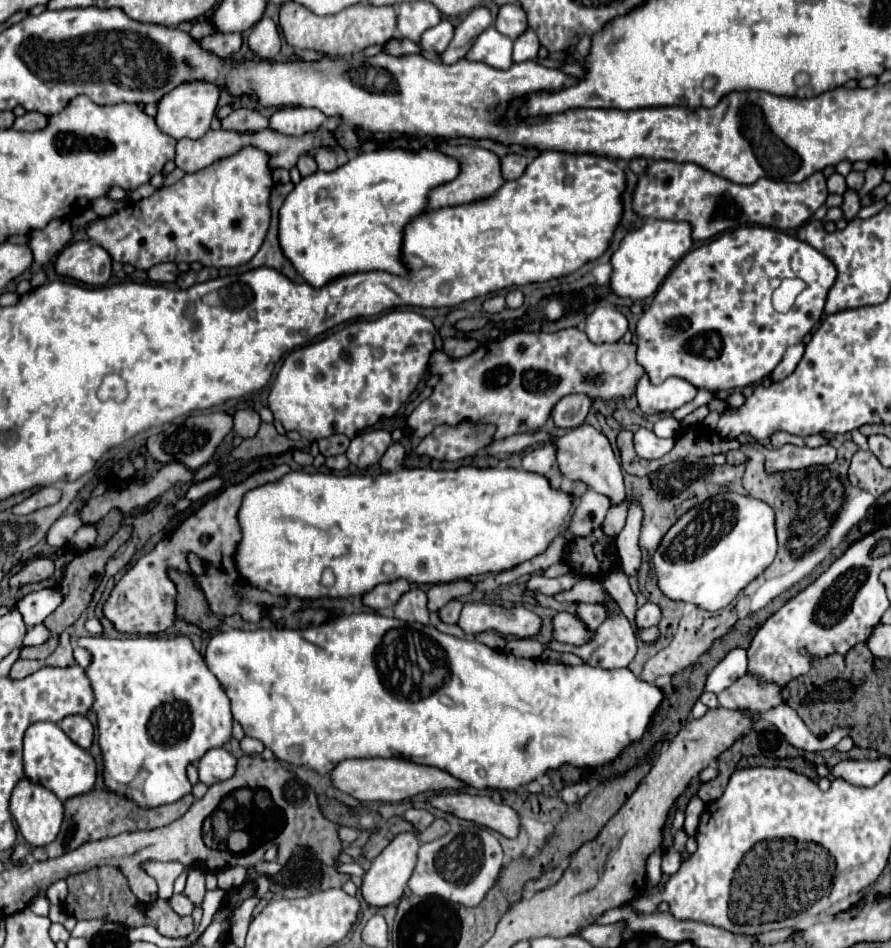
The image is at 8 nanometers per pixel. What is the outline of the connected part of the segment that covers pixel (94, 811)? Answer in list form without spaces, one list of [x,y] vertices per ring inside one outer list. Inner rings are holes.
[[[105,788],[103,790],[91,790],[87,794],[73,796],[73,798],[69,798],[65,802],[65,818],[63,818],[63,826],[61,826],[59,836],[51,844],[47,844],[47,846],[33,848],[31,854],[33,854],[35,860],[49,860],[49,858],[63,856],[65,852],[75,850],[81,844],[91,842],[91,840],[101,840],[101,838],[115,836],[115,834],[121,834],[121,832],[161,828],[161,826],[167,826],[167,824],[175,822],[177,818],[181,818],[189,810],[193,800],[195,798],[191,794],[187,794],[181,800],[165,804],[165,806],[159,806],[159,808],[141,808],[133,800],[129,800],[127,796],[115,794],[111,790],[107,790],[107,794],[105,794]]]

